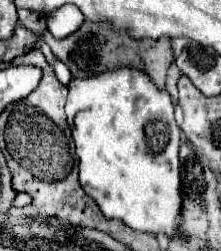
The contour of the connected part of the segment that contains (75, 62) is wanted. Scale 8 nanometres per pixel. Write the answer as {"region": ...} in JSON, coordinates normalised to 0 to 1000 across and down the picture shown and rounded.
{"region":[[[380,84],[353,124],[335,124],[317,147],[290,155],[235,155],[217,131],[199,139],[199,163],[235,187],[244,219],[299,251],[326,307],[407,307],[434,291],[462,291],[480,275],[525,275],[552,259],[615,267],[661,283],[688,323],[706,323],[715,347],[742,347],[760,259],[778,251],[778,187],[769,163],[742,155],[597,155],[579,131],[516,124],[489,100],[416,100],[407,84]]]}

